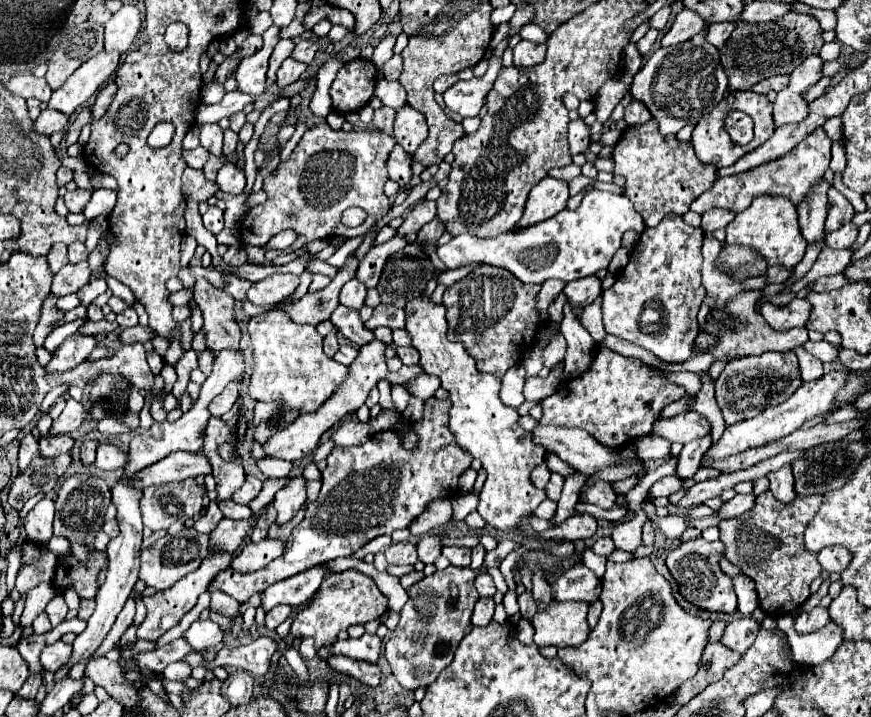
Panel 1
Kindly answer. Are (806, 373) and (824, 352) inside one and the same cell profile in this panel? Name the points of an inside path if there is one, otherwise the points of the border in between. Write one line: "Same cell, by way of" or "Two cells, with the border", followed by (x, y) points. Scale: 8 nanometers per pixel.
Two cells, with the border (803, 346), (809, 353), (811, 353), (811, 355), (817, 357), (817, 359), (819, 359), (819, 361), (822, 361), (824, 364)

